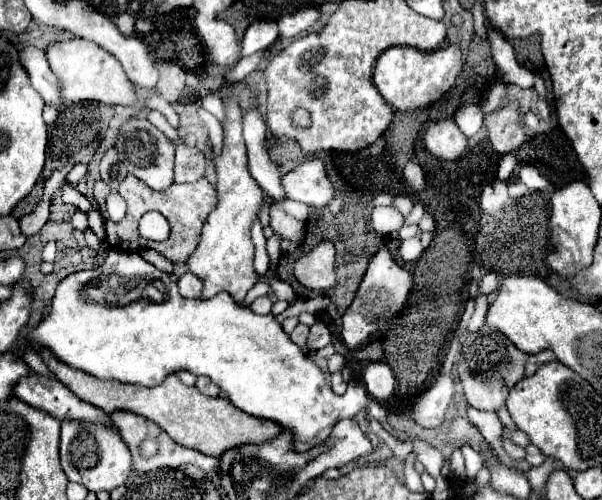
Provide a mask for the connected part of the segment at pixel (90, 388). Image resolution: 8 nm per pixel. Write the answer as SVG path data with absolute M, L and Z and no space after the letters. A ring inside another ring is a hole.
M46 348L38 350L44 364L50 368L50 372L64 384L68 386L80 400L104 410L106 414L112 414L116 410L126 410L138 416L144 416L152 422L156 422L164 432L172 436L172 440L180 442L182 446L200 450L202 454L220 458L226 450L246 444L246 442L266 442L268 438L274 438L276 434L282 432L282 428L270 420L254 418L248 416L246 412L238 410L224 398L210 398L200 394L194 386L184 386L176 374L170 374L164 378L160 386L138 386L138 384L122 384L122 382L108 382L100 378L92 378L92 374L84 374L82 370L72 370L64 366L54 354Z

